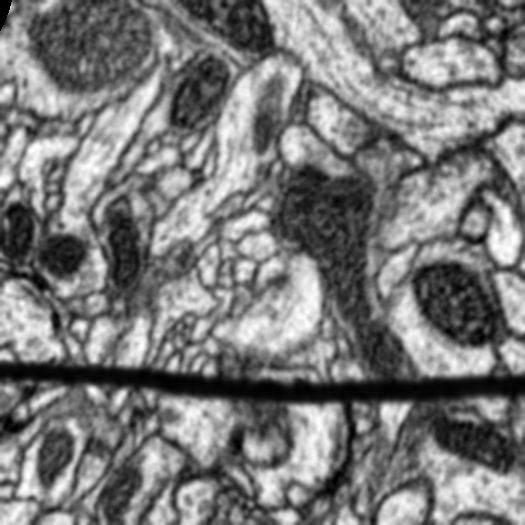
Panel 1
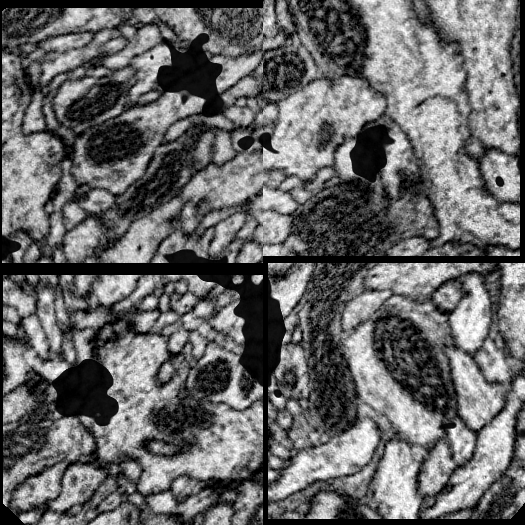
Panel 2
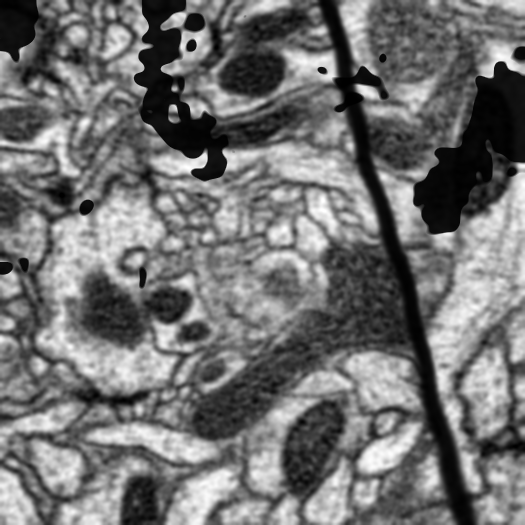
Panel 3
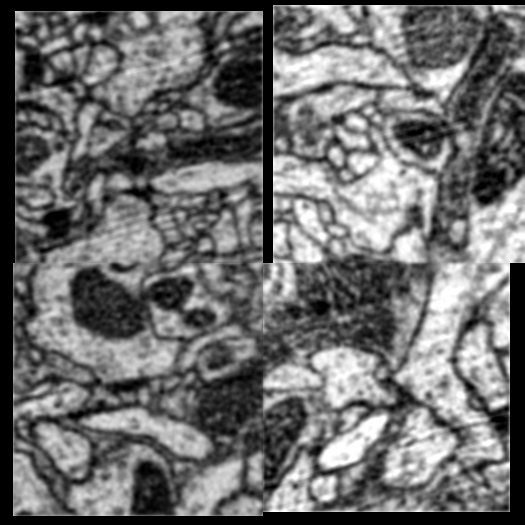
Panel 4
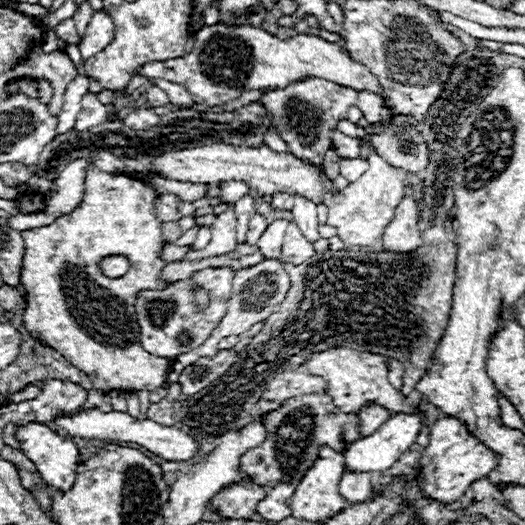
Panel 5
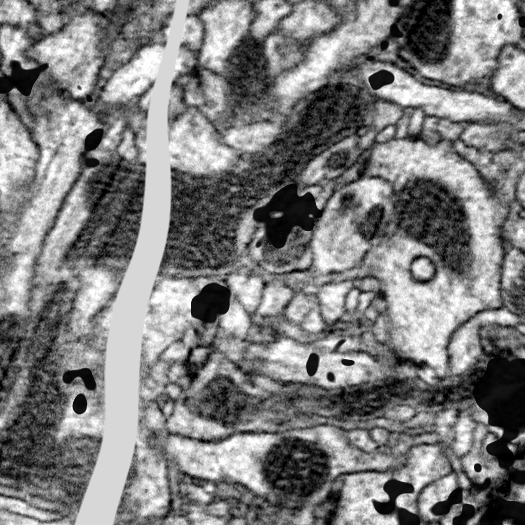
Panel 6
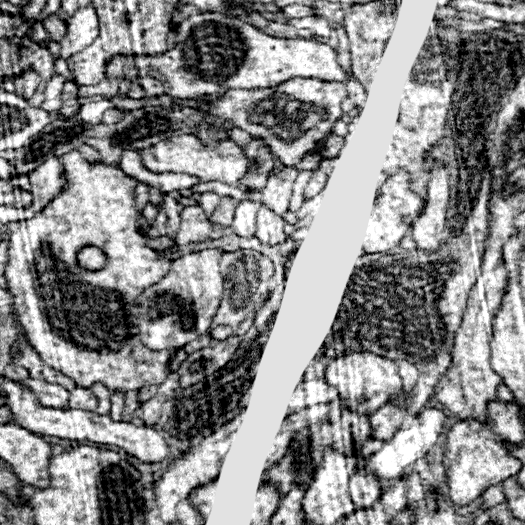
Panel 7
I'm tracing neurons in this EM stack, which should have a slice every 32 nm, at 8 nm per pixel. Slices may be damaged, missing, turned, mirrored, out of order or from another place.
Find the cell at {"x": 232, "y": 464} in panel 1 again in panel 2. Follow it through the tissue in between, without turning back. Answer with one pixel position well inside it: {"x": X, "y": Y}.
{"x": 132, "y": 469}

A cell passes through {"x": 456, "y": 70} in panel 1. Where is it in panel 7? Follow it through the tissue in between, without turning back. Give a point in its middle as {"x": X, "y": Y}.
{"x": 516, "y": 353}

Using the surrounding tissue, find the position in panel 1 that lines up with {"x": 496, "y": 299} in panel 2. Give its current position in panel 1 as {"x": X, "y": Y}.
{"x": 518, "y": 200}

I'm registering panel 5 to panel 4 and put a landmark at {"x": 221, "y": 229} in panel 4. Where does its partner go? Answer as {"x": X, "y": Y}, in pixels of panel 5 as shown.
{"x": 223, "y": 225}

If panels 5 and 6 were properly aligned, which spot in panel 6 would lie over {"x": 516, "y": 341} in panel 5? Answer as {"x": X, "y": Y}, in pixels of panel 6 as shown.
{"x": 3, "y": 175}

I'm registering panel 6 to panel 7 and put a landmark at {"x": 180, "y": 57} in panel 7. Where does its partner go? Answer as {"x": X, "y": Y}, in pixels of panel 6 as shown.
{"x": 330, "y": 465}

